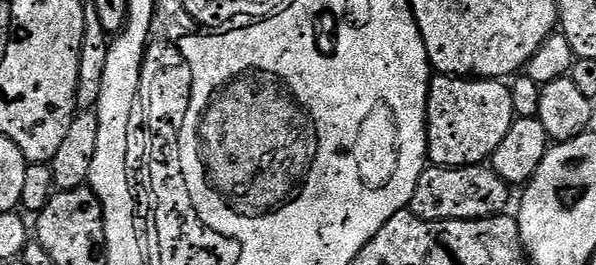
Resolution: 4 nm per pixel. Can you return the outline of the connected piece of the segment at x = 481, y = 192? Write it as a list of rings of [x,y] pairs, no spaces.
[[[426,165],[419,176],[419,184],[415,184],[415,196],[411,209],[415,216],[428,222],[450,222],[451,220],[471,220],[472,218],[494,218],[496,214],[506,213],[509,206],[511,187],[508,182],[496,174],[492,165],[479,166],[435,166]]]

